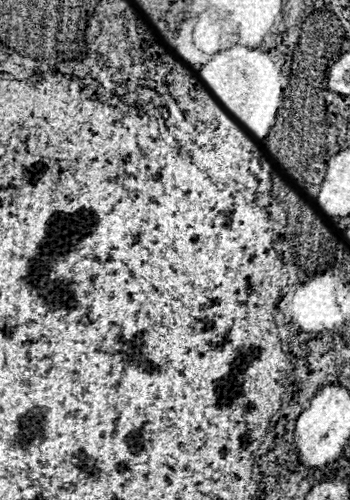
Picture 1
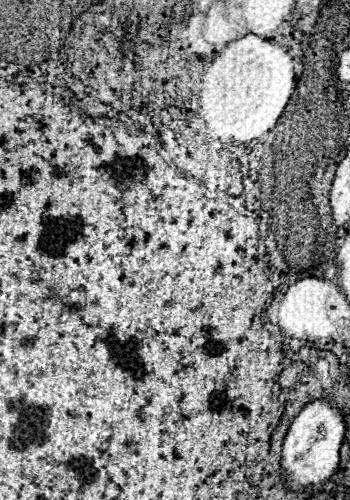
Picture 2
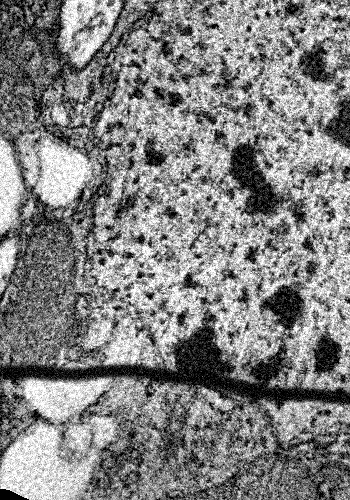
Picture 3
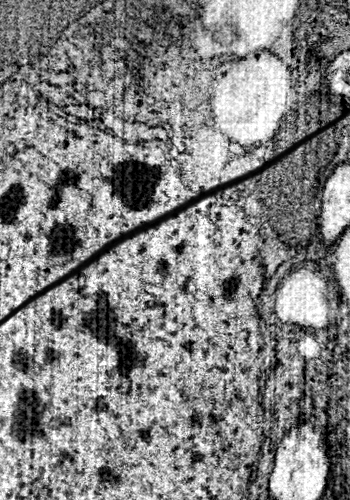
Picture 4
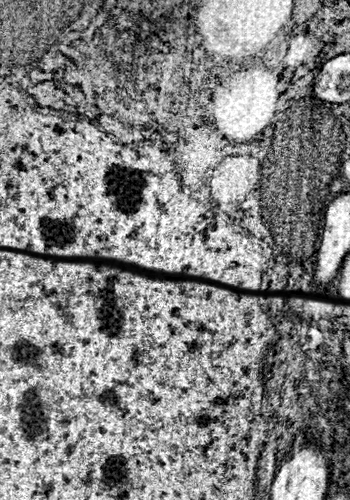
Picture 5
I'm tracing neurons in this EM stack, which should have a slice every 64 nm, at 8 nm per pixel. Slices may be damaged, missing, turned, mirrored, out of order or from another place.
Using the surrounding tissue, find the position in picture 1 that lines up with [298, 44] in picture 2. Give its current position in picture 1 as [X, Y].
[283, 56]

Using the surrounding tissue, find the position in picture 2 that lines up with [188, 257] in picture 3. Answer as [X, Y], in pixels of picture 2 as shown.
[164, 262]

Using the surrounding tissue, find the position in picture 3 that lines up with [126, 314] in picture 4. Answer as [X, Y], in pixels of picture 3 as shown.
[234, 201]

